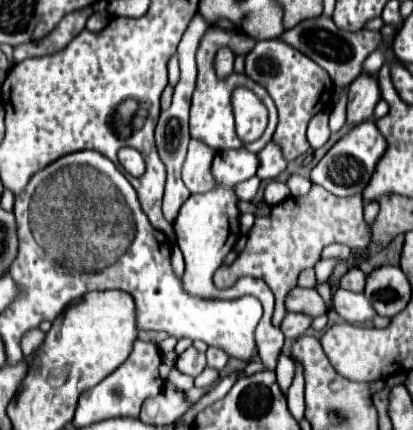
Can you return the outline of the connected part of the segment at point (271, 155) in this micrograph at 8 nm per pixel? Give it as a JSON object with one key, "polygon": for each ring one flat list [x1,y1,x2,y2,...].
{"polygon":[[271,141,259,155,259,173,257,177,263,179,275,179,287,165,287,161,281,155,281,149]]}

